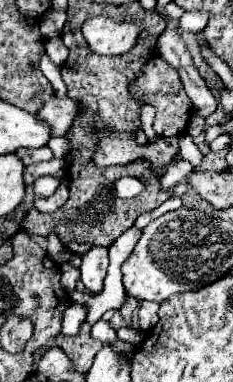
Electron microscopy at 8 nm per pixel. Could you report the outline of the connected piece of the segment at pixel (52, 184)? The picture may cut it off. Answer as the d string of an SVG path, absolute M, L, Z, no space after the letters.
M44 175L40 179L34 181L34 195L36 197L42 197L42 195L50 195L58 189L60 185L60 177L50 177L50 175Z

